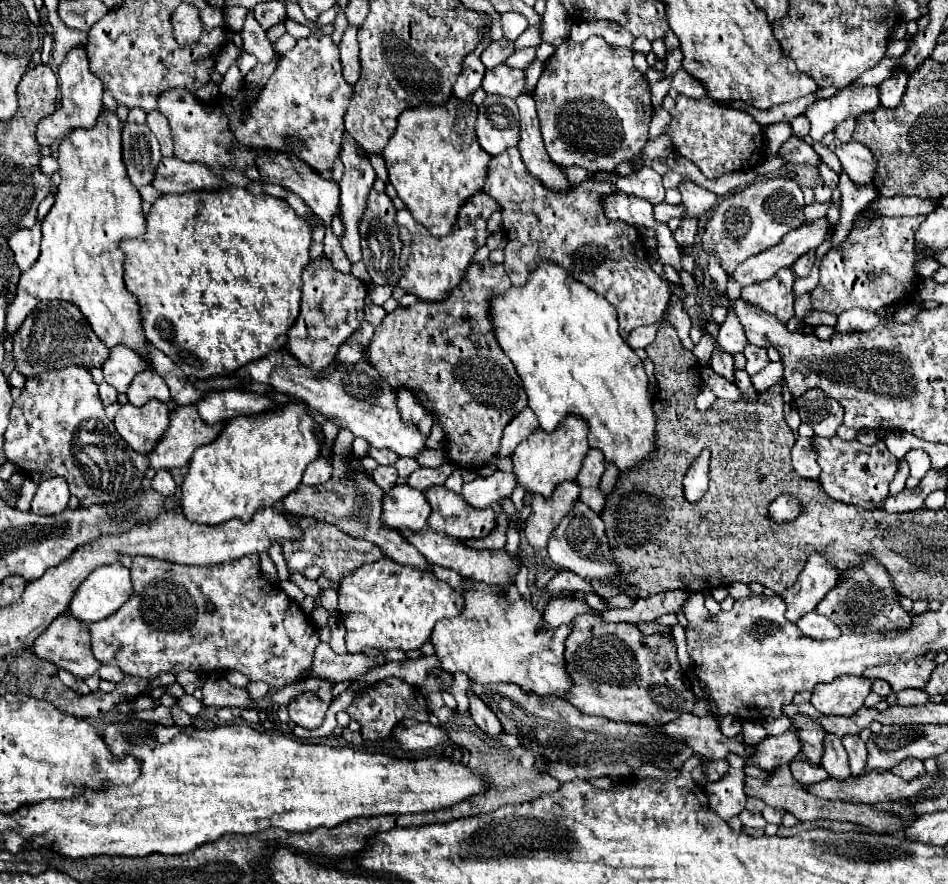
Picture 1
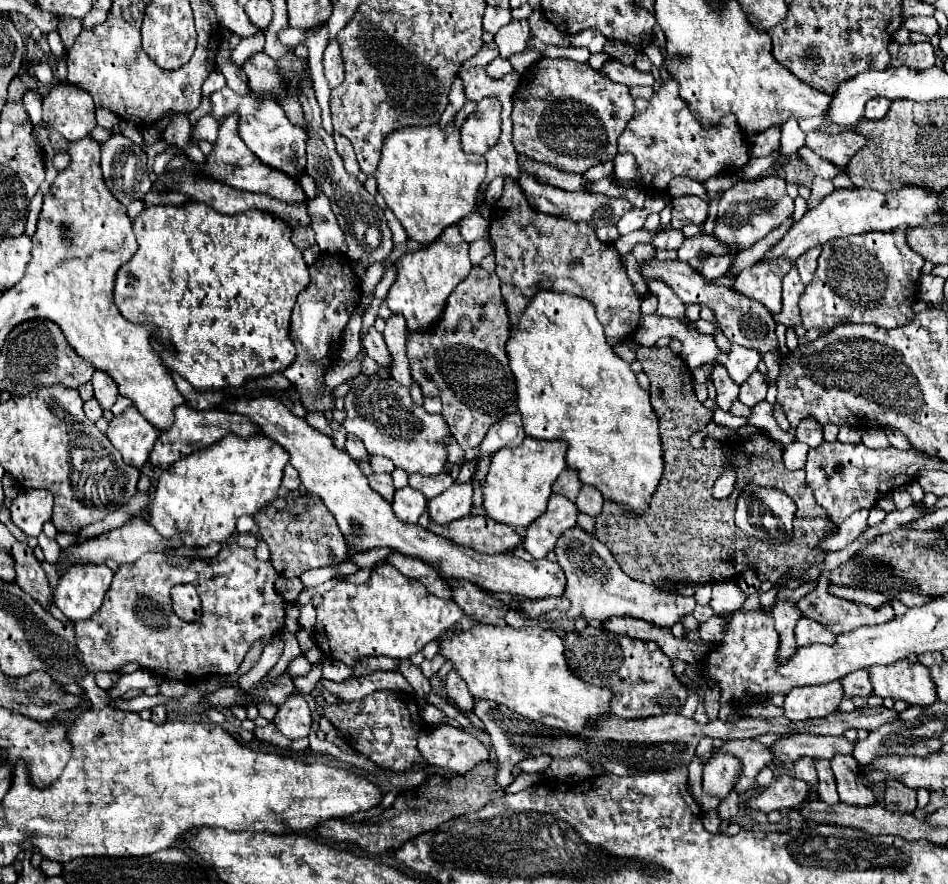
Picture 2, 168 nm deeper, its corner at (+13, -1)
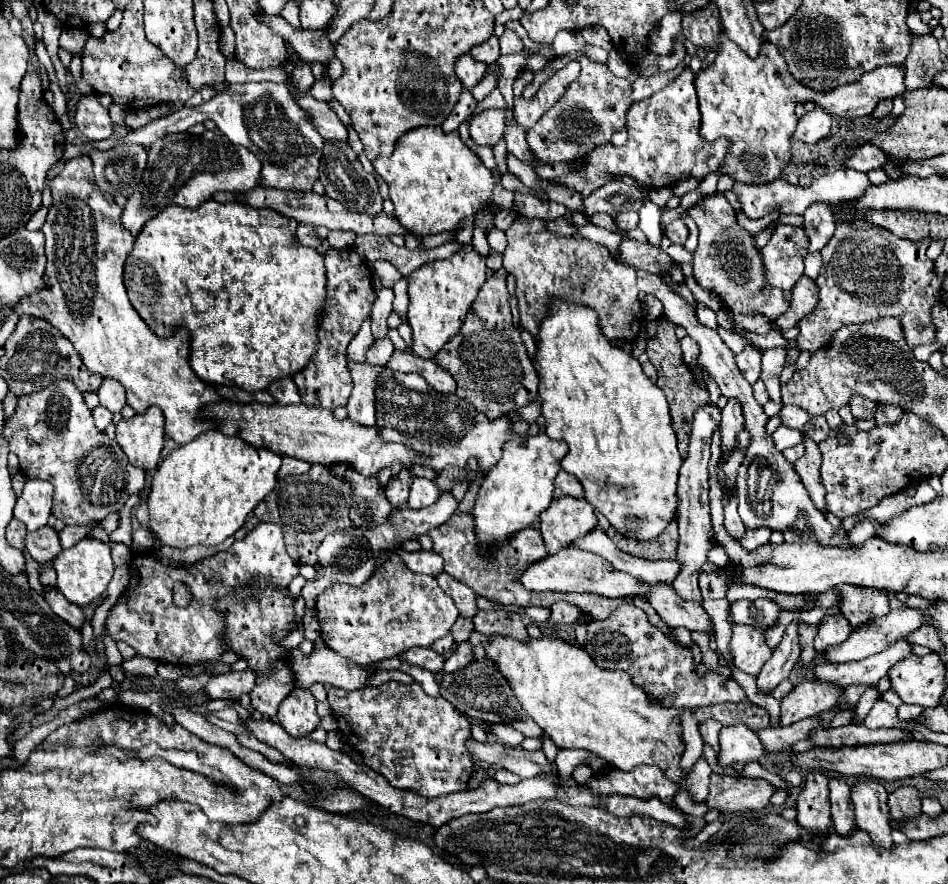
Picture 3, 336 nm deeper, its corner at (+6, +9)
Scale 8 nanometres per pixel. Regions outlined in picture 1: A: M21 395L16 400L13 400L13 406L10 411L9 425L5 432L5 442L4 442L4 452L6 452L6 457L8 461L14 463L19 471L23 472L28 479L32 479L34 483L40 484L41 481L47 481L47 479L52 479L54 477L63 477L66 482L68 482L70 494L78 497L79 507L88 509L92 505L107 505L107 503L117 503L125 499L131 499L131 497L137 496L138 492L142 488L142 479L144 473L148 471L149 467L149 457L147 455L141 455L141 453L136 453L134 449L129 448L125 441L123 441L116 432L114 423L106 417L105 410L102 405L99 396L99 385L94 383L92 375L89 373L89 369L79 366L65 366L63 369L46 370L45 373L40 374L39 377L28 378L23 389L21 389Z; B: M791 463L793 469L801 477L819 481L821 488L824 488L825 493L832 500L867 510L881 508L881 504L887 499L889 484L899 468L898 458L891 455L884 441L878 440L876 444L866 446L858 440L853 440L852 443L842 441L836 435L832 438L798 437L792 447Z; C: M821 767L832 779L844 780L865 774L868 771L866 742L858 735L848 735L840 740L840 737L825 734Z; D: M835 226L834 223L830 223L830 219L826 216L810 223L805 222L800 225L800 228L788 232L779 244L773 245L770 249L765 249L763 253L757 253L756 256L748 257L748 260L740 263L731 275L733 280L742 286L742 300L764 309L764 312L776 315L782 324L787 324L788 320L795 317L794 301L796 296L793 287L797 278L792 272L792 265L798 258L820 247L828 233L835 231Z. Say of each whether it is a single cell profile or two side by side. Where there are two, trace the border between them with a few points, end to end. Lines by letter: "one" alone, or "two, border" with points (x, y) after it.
A: one
B: two, border (813, 438), (812, 444), (816, 452), (816, 462), (820, 467), (817, 479)
C: two, border (841, 740), (847, 755), (851, 775)
D: two, border (790, 268), (788, 266), (782, 267), (770, 278), (746, 284), (742, 287)

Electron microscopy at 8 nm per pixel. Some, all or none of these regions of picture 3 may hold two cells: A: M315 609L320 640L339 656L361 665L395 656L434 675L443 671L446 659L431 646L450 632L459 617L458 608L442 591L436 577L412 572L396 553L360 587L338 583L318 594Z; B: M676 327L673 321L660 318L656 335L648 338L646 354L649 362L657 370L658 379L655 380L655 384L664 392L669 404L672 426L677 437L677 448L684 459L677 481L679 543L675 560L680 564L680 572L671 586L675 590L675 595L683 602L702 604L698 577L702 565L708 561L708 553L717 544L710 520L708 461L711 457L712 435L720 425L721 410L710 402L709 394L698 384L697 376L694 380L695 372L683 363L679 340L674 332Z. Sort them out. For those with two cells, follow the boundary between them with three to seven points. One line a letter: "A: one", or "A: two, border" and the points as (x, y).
A: two, border (430, 647), (413, 646), (399, 657)
B: two, border (709, 401), (701, 404), (693, 412), (684, 459)

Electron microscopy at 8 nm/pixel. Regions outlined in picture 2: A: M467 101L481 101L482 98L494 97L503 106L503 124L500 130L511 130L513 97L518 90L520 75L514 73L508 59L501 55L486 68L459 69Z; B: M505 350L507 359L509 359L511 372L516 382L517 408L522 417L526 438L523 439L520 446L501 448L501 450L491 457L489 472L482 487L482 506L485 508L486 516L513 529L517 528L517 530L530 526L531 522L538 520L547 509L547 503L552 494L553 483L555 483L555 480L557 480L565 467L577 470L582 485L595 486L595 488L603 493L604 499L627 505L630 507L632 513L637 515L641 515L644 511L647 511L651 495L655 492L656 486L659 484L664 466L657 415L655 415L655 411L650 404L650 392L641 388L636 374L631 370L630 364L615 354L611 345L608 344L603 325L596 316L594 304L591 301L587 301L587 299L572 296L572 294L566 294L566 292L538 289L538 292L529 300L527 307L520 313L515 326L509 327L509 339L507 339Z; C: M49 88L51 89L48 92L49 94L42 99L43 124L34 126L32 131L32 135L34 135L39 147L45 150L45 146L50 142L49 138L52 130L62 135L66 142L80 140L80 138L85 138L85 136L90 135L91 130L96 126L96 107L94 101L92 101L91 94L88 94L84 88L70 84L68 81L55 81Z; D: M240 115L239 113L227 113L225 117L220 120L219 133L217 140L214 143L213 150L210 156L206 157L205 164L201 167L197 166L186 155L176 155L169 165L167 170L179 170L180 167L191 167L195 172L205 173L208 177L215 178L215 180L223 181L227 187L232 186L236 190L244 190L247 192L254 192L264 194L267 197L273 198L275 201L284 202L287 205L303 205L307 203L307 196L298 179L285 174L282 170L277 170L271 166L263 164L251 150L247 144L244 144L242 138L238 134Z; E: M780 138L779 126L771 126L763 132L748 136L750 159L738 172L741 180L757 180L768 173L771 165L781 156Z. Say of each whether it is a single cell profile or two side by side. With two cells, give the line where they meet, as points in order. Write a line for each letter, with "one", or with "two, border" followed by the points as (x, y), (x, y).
A: two, border (485, 68), (492, 77), (500, 77), (510, 72), (513, 73)
B: two, border (526, 436), (543, 440), (562, 439), (565, 441), (567, 443), (565, 456), (567, 466)
C: one
D: one
E: two, border (779, 148), (777, 147), (767, 155), (750, 156)

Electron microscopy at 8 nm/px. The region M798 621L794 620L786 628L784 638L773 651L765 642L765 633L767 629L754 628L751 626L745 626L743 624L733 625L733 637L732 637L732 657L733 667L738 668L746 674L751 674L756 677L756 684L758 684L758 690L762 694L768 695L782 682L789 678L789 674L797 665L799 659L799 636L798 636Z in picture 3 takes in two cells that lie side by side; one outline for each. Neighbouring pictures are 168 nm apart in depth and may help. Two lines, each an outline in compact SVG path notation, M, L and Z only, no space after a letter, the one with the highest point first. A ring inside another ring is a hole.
M794 620L788 625L784 638L772 652L772 657L764 663L762 671L758 673L756 684L762 694L771 694L780 682L789 678L792 669L798 666L799 653L801 653L798 642L798 623Z
M743 624L733 625L733 667L758 677L758 673L762 671L764 663L772 657L773 652L765 642L766 630Z

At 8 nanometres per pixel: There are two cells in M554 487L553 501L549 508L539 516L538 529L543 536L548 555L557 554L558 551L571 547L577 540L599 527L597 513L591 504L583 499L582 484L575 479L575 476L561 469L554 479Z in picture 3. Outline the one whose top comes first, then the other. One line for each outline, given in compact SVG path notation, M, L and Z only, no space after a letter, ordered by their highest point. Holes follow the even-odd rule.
M562 469L554 479L554 487L553 499L561 498L562 496L583 499L582 484L575 479L575 476L571 476Z
M570 496L553 499L549 508L539 516L538 529L548 555L571 547L596 527L599 527L599 520L591 504Z

